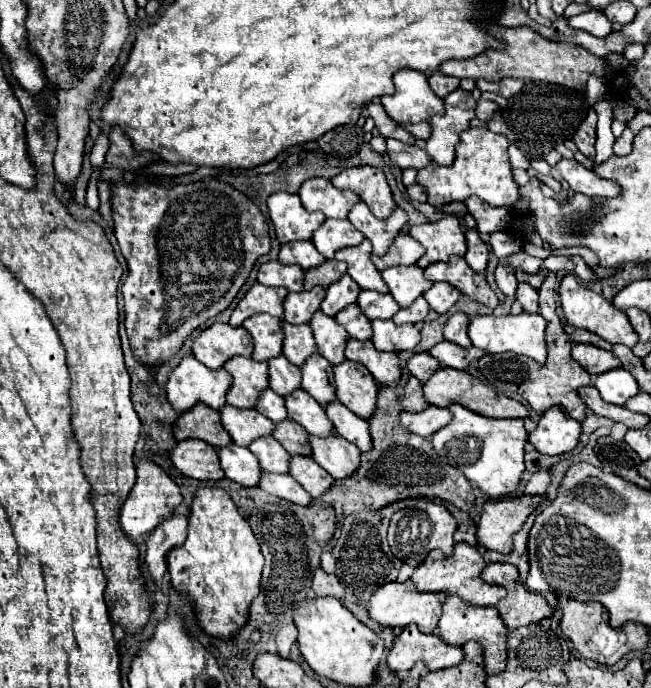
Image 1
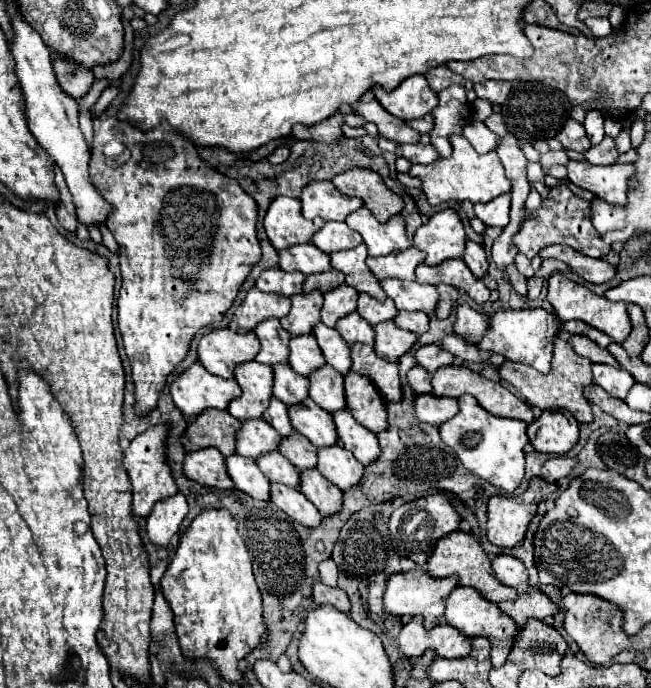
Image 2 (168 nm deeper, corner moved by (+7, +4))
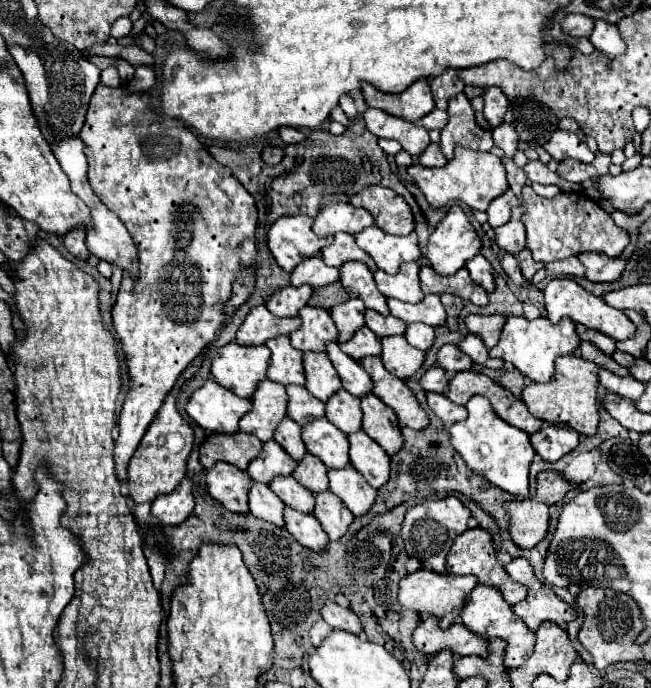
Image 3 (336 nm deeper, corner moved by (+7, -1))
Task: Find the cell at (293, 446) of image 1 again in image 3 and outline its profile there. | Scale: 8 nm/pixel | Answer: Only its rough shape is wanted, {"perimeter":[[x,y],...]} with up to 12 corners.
{"perimeter":[[307,453],[293,477],[309,491],[325,491],[327,467]]}

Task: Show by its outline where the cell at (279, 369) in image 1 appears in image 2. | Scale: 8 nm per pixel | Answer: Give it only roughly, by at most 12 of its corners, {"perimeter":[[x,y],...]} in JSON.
{"perimeter":[[277,364],[273,394],[285,406],[309,396],[309,380]]}

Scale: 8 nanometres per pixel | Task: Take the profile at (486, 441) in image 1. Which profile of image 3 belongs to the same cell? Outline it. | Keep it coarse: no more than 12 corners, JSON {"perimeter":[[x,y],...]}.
{"perimeter":[[471,397],[451,425],[453,449],[473,473],[529,495],[529,435]]}

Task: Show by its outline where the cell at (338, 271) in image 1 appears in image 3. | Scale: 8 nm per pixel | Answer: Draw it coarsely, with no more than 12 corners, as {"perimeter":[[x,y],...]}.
{"perimeter":[[341,283],[313,289],[309,305],[331,309],[349,299]]}

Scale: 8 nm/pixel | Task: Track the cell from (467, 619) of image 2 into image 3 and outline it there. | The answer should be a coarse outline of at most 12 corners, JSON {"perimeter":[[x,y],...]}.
{"perimeter":[[477,585],[461,623],[483,639],[507,641],[505,667],[533,653],[529,631],[495,587]]}

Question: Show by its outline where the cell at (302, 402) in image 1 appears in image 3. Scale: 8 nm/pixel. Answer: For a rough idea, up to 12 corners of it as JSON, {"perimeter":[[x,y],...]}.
{"perimeter":[[325,417],[303,425],[307,451],[327,467],[349,463],[347,435]]}

